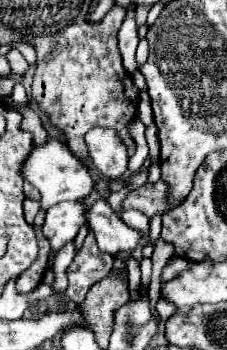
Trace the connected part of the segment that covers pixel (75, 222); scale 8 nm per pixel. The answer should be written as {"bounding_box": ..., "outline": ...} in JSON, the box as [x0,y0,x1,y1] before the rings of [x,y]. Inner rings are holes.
{"bounding_box":[43,203,85,251],"outline":[[[57,203],[45,213],[43,233],[51,243],[53,251],[59,251],[65,243],[73,241],[79,227],[85,223],[85,209],[79,203]]]}

